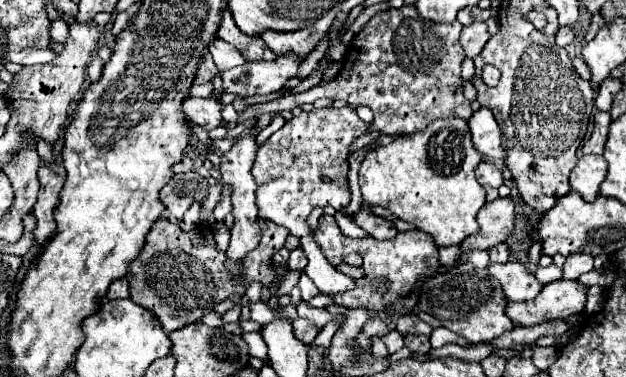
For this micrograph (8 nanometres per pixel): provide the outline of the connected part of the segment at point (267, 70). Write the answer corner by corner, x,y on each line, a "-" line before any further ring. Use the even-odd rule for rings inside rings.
278,54
274,60
246,62
222,72
224,90
236,96
272,94
278,92
290,78
298,74
302,60
298,54

